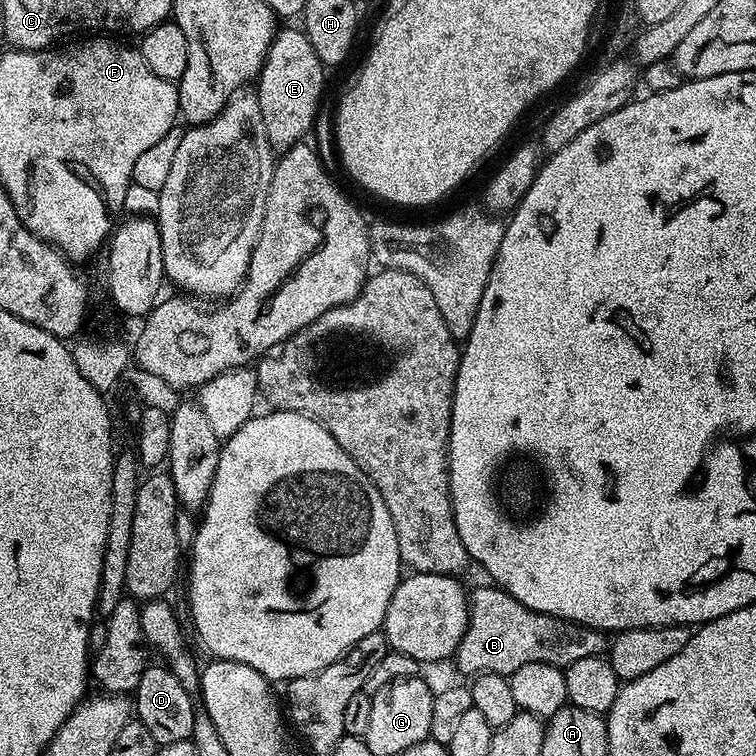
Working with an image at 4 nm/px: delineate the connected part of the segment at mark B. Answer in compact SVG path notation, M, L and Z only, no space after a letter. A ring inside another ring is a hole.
M487 587L471 589L468 598L466 634L454 657L455 665L465 677L475 678L482 674L509 677L518 666L526 666L526 662L546 662L566 669L578 662L578 658L599 656L605 651L605 633L596 628L535 612L519 604L504 589Z

